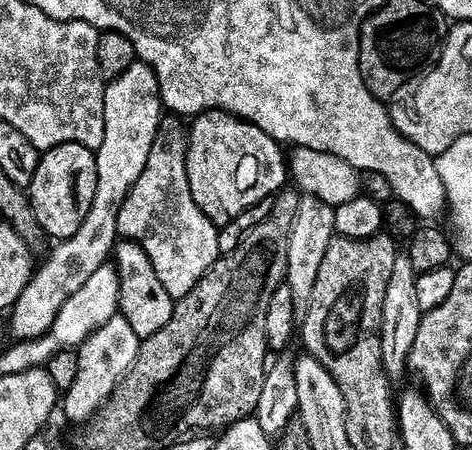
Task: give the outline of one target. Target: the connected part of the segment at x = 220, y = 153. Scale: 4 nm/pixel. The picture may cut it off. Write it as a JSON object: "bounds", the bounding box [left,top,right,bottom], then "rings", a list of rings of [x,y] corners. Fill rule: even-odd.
{"bounds":[187,112,289,229],"rings":[[[203,112],[189,124],[187,137],[187,173],[189,190],[193,190],[193,202],[201,206],[201,214],[209,218],[218,229],[233,222],[245,210],[257,206],[263,199],[269,199],[283,191],[289,184],[289,160],[283,157],[284,149],[265,130],[232,116],[230,112]],[[247,168],[247,180],[239,180],[239,175]]]}

